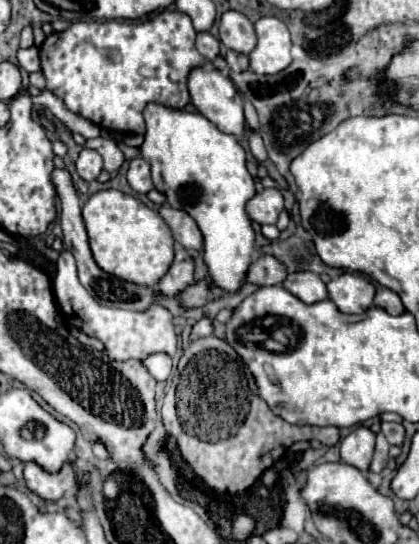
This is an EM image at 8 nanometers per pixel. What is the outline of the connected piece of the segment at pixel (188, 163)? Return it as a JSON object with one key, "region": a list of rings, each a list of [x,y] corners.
{"region":[[[149,104],[143,116],[147,132],[139,150],[151,164],[155,188],[167,196],[173,208],[185,210],[197,222],[203,234],[203,260],[209,282],[225,294],[237,294],[245,284],[255,246],[255,232],[245,212],[247,200],[255,196],[255,184],[245,166],[245,150],[235,136],[221,132],[199,112]]]}

